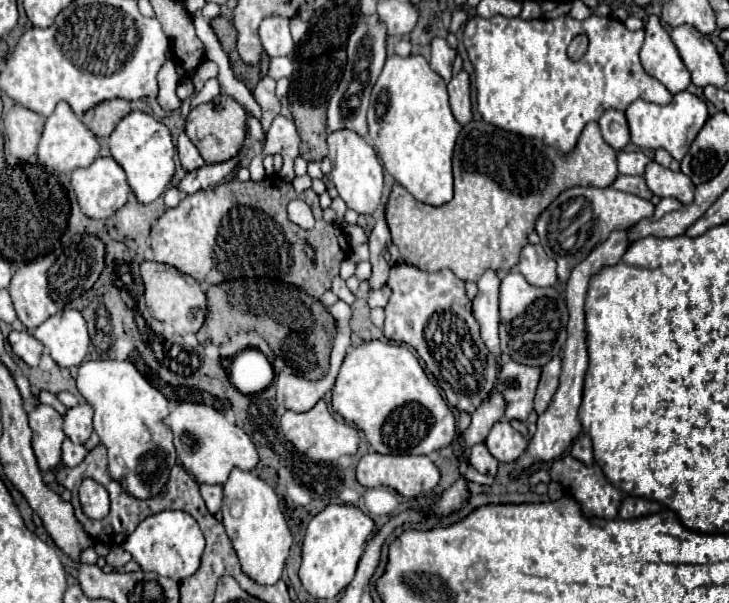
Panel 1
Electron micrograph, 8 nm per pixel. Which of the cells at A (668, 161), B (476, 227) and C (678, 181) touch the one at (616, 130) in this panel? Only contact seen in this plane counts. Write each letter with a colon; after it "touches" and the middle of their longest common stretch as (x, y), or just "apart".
A: apart
B: touches (603, 138)
C: apart

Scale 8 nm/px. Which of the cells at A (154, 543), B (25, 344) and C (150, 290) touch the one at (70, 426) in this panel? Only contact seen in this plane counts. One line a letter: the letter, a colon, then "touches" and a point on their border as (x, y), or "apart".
A: apart
B: apart
C: apart

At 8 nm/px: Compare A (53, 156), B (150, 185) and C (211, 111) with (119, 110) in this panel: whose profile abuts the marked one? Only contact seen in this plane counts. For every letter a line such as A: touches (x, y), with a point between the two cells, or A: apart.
A: touches (90, 129)
B: touches (117, 123)
C: apart

